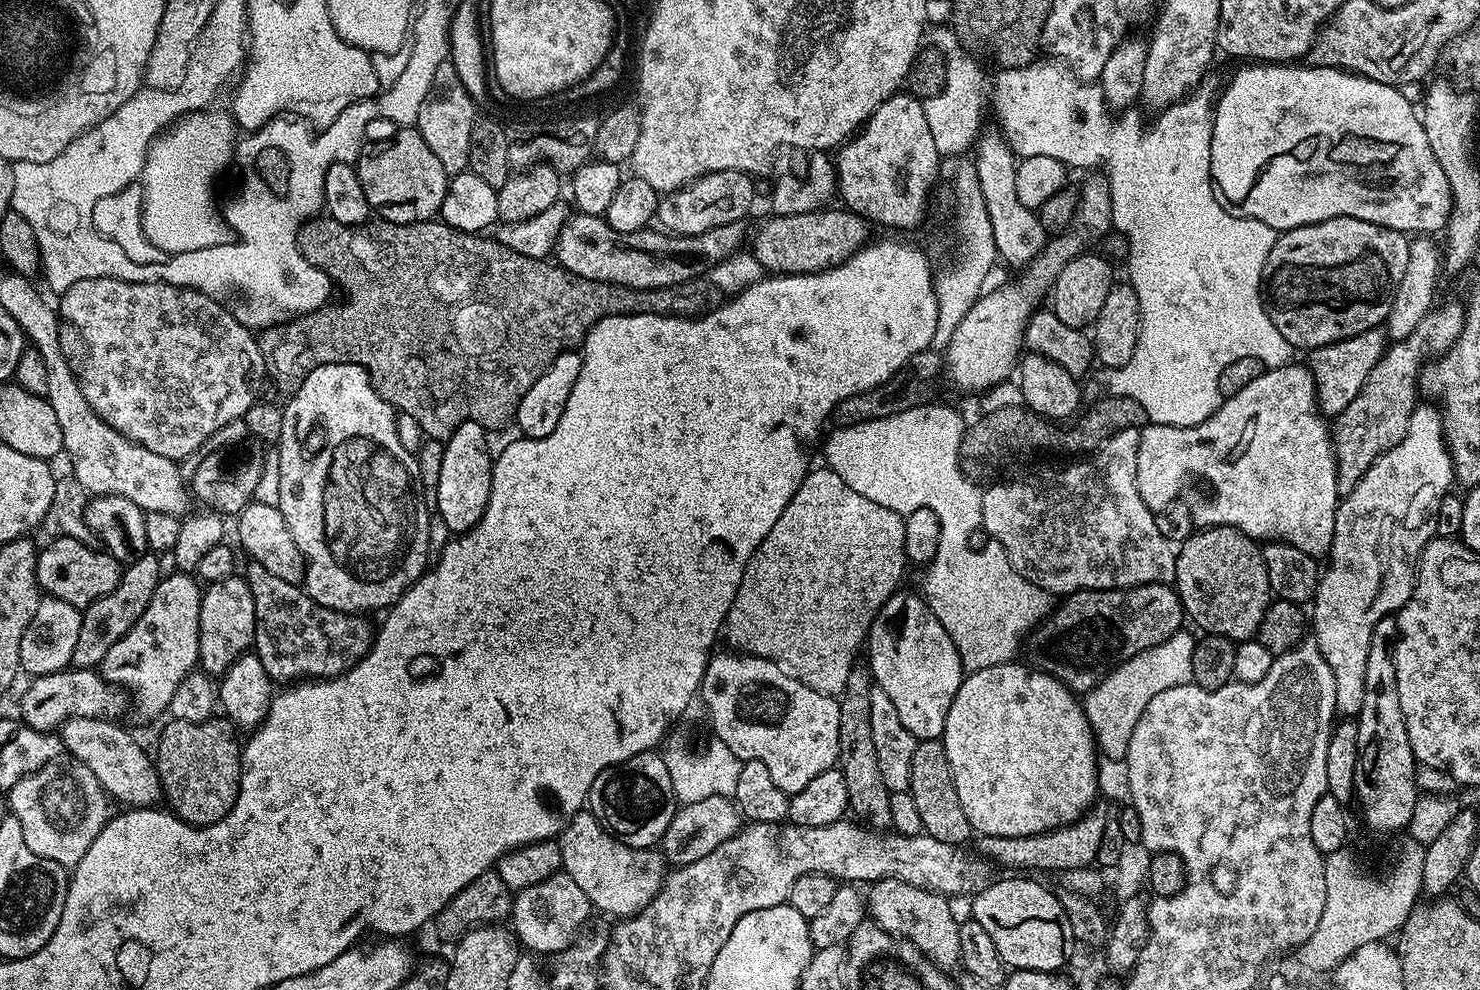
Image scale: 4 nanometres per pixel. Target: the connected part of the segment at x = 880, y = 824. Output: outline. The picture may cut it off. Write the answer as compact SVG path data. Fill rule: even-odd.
M857 666L850 670L850 678L846 678L846 686L839 697L838 767L842 778L846 778L851 815L873 829L884 830L891 825L891 792L886 782L882 782L882 770L878 770L878 753L874 751L874 730L870 730L870 694L873 687L872 674L867 667Z

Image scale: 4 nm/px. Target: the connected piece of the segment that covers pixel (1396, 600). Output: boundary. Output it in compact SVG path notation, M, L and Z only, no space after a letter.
M1420 402L1412 409L1410 422L1406 434L1398 441L1394 447L1387 448L1381 452L1378 459L1372 463L1370 470L1362 474L1362 482L1354 486L1336 505L1336 521L1334 522L1334 538L1332 539L1332 551L1330 561L1332 565L1328 569L1324 568L1319 577L1319 584L1316 586L1314 599L1311 601L1312 612L1310 608L1310 628L1316 631L1314 643L1316 649L1326 658L1326 666L1330 666L1330 674L1334 674L1334 698L1336 699L1336 711L1341 717L1356 718L1359 717L1362 710L1362 697L1366 695L1366 658L1370 654L1370 634L1374 626L1384 616L1390 616L1399 613L1407 600L1412 596L1412 588L1416 584L1416 570L1420 563L1420 556L1424 552L1425 546L1434 539L1436 531L1436 507L1443 496L1449 495L1451 484L1454 484L1454 473L1452 470L1452 456L1448 452L1448 445L1444 442L1444 417L1441 409L1436 408L1432 402Z

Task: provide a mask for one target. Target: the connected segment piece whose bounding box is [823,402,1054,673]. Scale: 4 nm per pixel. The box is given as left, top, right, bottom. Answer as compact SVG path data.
M917 402L906 410L890 414L886 418L878 418L870 422L862 422L861 424L842 424L833 427L833 432L827 433L824 444L824 456L827 467L831 468L834 474L838 474L838 478L842 478L842 482L846 482L846 486L850 486L850 490L858 490L858 494L862 494L862 498L872 498L878 502L878 506L886 506L886 510L894 510L901 514L907 514L914 510L922 510L929 508L934 510L934 514L938 514L940 519L940 537L938 538L938 550L934 554L934 558L923 569L924 572L924 589L922 595L928 603L928 609L934 614L934 618L938 618L938 622L942 622L942 626L946 630L946 634L950 634L950 638L954 642L954 646L960 655L960 661L964 667L965 673L977 672L986 666L998 666L999 664L1007 664L1017 659L1016 651L1021 651L1022 641L1027 637L1028 633L1052 611L1054 607L1053 597L1046 591L1042 590L1034 582L1030 582L1026 578L1022 578L1022 574L1018 574L1018 570L1014 570L1014 566L1010 562L1010 558L1006 554L1006 550L1002 550L1002 546L994 539L985 539L985 544L981 548L968 548L972 544L972 535L982 528L982 498L984 493L979 484L960 463L960 447L962 446L962 438L964 437L964 429L966 420L963 420L958 413L952 408L947 408L944 404L924 404L925 402Z

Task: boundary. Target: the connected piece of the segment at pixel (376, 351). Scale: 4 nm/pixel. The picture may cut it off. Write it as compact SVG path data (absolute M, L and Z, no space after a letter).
M313 218L301 225L299 246L304 257L315 268L323 270L339 291L340 288L344 291L344 301L341 304L329 303L313 312L306 312L302 316L286 320L283 324L274 324L259 333L259 350L264 360L265 373L270 380L272 378L277 388L284 392L283 394L296 392L307 374L316 370L318 366L361 364L372 379L372 386L376 389L376 393L387 404L392 405L399 413L404 412L414 418L427 439L432 438L446 442L454 434L454 430L466 421L478 422L485 430L499 430L513 423L526 390L530 390L530 386L534 386L534 382L538 382L540 375L552 365L554 358L558 358L558 354L583 345L585 336L595 326L597 320L607 316L633 316L634 314L695 318L703 316L705 312L711 312L714 308L719 308L722 303L722 294L718 290L718 286L714 286L711 279L708 278L691 279L683 284L674 284L662 289L632 289L610 282L591 281L588 278L579 277L578 274L561 268L556 262L526 258L522 254L502 246L495 238L486 240L485 235L477 233L470 233L467 238L456 240L456 244L446 244L446 248L450 246L450 248L454 248L454 252L458 250L458 254L462 254L466 258L466 270L456 284L448 284L446 290L440 290L440 284L444 284L444 280L440 280L440 276L444 276L444 260L440 260L440 256L436 256L436 244L428 244L428 228L432 228L435 221L435 219L430 219L423 220L420 224L395 224L389 220L372 218L362 224L343 224L331 218Z

